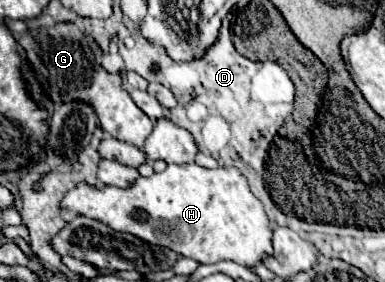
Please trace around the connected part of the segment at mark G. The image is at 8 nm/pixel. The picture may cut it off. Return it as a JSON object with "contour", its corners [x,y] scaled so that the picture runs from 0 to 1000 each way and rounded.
{"contour":[[[153,78],[143,92],[96,99],[55,121],[44,149],[70,184],[70,206],[91,248],[96,284],[112,298],[112,319],[132,340],[138,362],[184,362],[226,355],[247,376],[257,440],[273,468],[314,504],[335,504],[356,525],[371,525],[382,482],[397,468],[397,426],[351,376],[340,340],[314,312],[309,262],[278,262],[262,234],[262,191],[252,156],[205,113],[184,78]]]}

